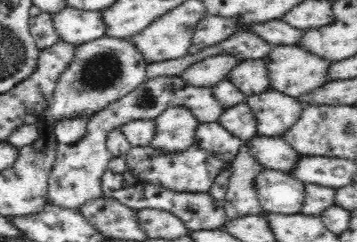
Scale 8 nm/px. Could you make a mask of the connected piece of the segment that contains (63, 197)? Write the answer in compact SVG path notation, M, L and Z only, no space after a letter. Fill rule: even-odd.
M158 76L146 79L141 86L125 97L107 106L88 119L86 134L75 144L59 144L57 154L48 175L47 201L53 205L80 210L88 201L105 197L102 188L102 177L108 169L108 163L114 157L107 150L107 139L110 131L130 121L155 120L171 107L185 107L197 119L197 123L217 122L224 108L213 98L209 87L192 87L174 76Z

